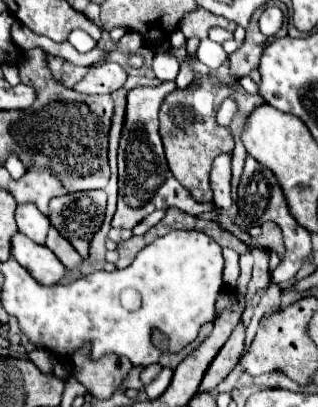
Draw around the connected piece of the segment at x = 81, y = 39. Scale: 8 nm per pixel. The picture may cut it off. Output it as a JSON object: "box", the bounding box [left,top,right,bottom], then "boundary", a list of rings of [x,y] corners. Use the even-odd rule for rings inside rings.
{"box":[67,31,95,53],"boundary":[[[73,31],[67,41],[69,41],[79,53],[87,53],[87,51],[91,51],[91,49],[95,47],[95,41],[93,41],[85,31]]]}

